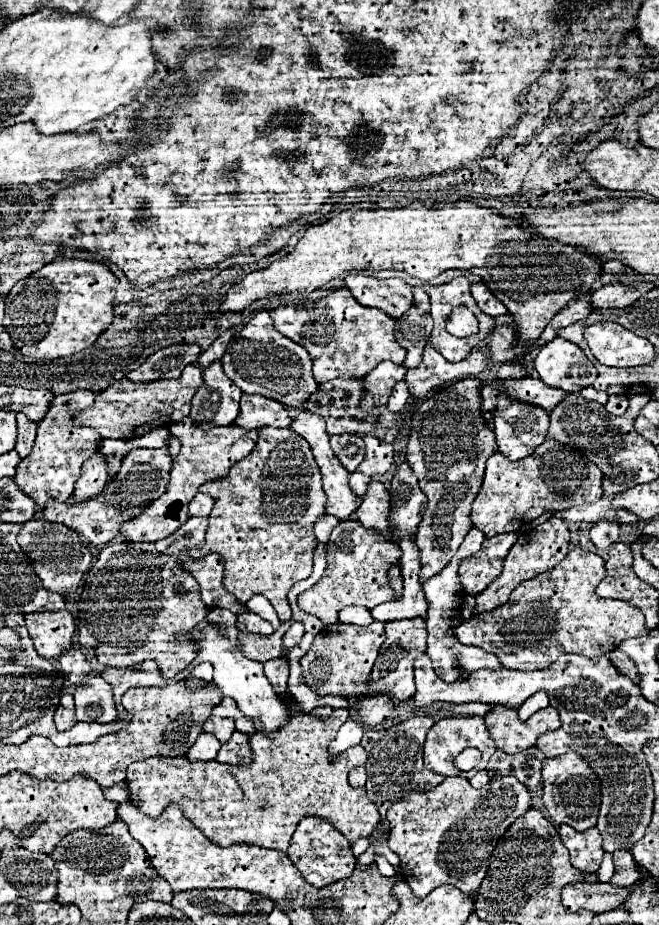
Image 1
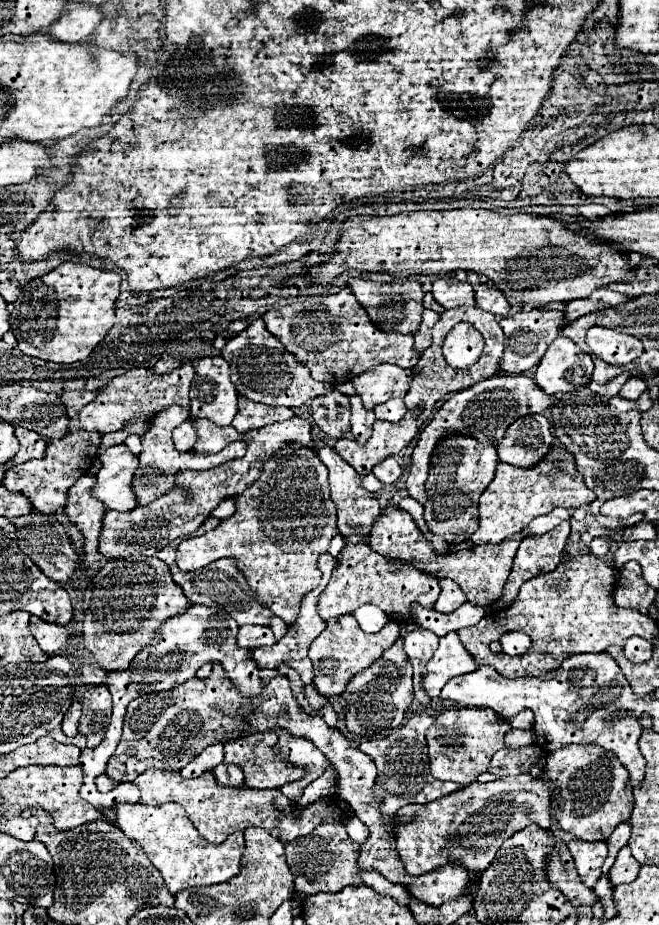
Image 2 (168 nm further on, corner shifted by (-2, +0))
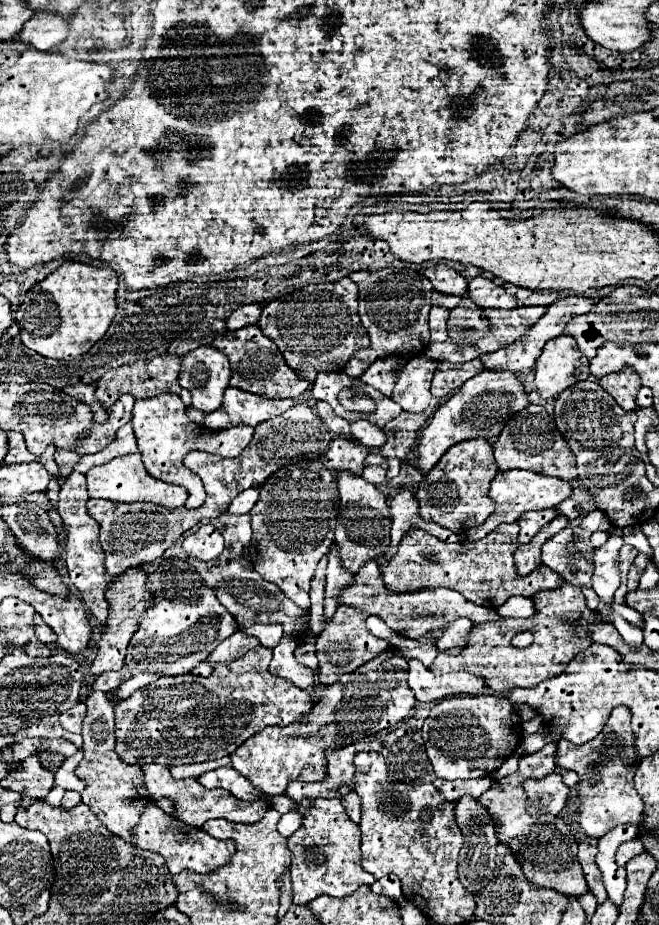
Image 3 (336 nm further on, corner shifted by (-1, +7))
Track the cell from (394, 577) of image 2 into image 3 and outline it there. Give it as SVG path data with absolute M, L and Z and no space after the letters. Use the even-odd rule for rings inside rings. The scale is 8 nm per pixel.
M376 561L364 563L360 571L352 577L352 583L348 587L342 587L340 597L336 597L340 605L348 605L360 611L366 611L370 615L382 617L392 631L404 637L420 637L428 631L432 631L436 637L440 637L444 623L456 619L456 617L468 617L472 623L484 623L492 619L500 619L500 615L494 609L474 605L466 601L458 591L452 589L442 589L442 587L426 587L420 591L410 591L410 593L392 593L388 587L382 583L382 573L376 565Z

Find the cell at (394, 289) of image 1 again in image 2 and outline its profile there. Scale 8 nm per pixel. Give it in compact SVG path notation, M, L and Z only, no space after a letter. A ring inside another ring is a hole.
M349 278L349 288L357 296L359 304L369 314L371 322L383 332L399 332L399 334L415 334L421 324L423 314L423 288L415 280L395 282L395 284L379 284L363 278Z

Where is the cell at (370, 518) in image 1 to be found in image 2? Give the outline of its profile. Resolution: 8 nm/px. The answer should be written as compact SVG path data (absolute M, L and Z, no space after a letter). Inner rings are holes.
M389 506L383 510L381 518L377 518L377 526L373 526L373 534L369 538L369 548L373 552L379 552L387 560L399 560L403 564L411 564L417 570L437 576L437 578L449 578L457 582L457 586L465 592L467 602L475 606L489 606L497 598L501 598L513 556L523 540L523 532L517 532L509 538L505 538L499 544L489 544L489 546L475 546L459 552L447 552L447 554L437 554L427 538L423 538L421 530L415 526L411 514L399 510L397 506Z

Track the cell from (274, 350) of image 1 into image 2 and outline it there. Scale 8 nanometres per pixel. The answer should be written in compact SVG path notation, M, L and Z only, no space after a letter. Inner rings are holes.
M261 318L251 322L247 330L233 336L221 348L221 358L231 368L231 382L235 384L237 392L249 400L263 402L267 406L299 408L305 402L313 400L315 396L321 396L333 390L331 384L313 380L309 374L309 368L293 360L293 356L285 350L285 346L281 346L281 342L265 330L265 322Z

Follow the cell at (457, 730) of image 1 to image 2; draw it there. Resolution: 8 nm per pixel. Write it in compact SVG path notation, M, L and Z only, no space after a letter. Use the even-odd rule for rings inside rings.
M457 708L445 710L435 718L427 730L427 748L431 774L437 780L451 780L459 784L471 784L481 772L487 772L493 754L505 748L505 734L509 732L509 722L505 722L497 712L489 708Z

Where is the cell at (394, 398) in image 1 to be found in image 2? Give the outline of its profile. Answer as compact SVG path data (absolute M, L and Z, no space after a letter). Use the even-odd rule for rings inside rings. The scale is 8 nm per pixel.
M393 398L393 400L389 400L389 402L375 408L375 418L377 420L387 420L387 422L399 422L405 416L405 412L407 410L405 410L403 400Z

